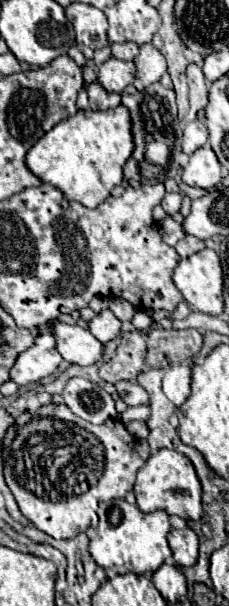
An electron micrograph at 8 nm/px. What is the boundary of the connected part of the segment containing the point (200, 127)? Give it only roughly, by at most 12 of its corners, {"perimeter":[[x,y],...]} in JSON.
{"perimeter":[[200,120],[184,130],[182,150],[192,154],[208,142],[208,130]]}

